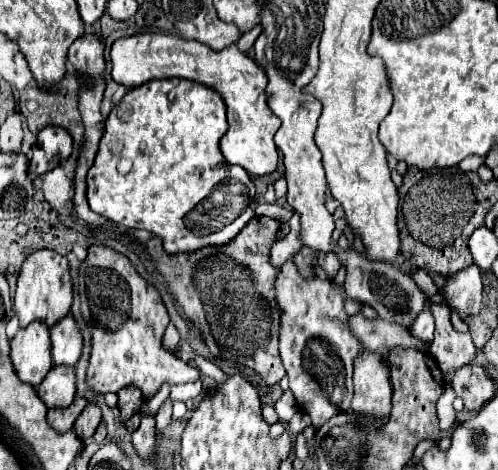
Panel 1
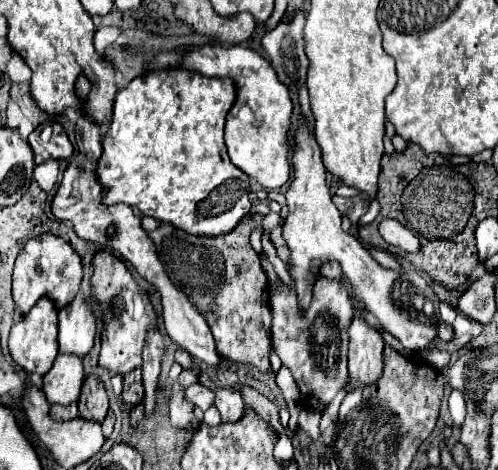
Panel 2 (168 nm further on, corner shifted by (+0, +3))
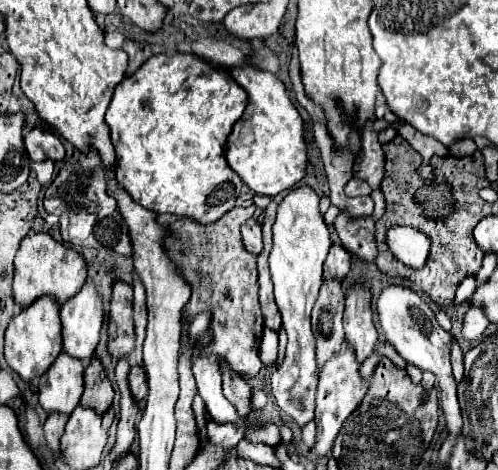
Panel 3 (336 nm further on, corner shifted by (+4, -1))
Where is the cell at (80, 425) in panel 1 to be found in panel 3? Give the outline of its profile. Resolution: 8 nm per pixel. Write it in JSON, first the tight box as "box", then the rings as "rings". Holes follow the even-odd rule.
{"box":[80,357,114,415],"rings":[[[92,357],[84,373],[84,395],[80,399],[80,405],[102,415],[112,405],[112,397],[114,397],[114,389],[112,389],[110,379],[100,359]]]}

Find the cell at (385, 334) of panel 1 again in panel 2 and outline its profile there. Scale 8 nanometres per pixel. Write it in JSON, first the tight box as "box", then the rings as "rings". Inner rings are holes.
{"box":[436,313,482,353],"rings":[[[458,313],[456,317],[456,327],[454,327],[454,337],[450,341],[444,341],[444,339],[436,339],[436,345],[440,345],[440,349],[448,349],[448,353],[458,353],[464,345],[468,345],[476,335],[480,335],[482,331],[482,325],[468,319],[466,315]]]}

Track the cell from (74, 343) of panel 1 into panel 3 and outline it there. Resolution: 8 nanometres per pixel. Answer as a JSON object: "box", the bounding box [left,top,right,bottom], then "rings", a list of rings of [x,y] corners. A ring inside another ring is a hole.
{"box":[60,283,104,361],"rings":[[[86,283],[80,293],[62,305],[60,317],[64,351],[76,359],[88,361],[100,341],[104,323],[102,295],[92,283]]]}

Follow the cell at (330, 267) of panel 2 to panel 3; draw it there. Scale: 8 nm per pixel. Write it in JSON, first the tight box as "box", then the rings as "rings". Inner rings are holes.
{"box":[324,243,352,279],"rings":[[[340,243],[332,245],[332,249],[328,251],[328,257],[324,261],[324,277],[344,279],[346,273],[350,271],[350,261],[352,261],[352,255]]]}

